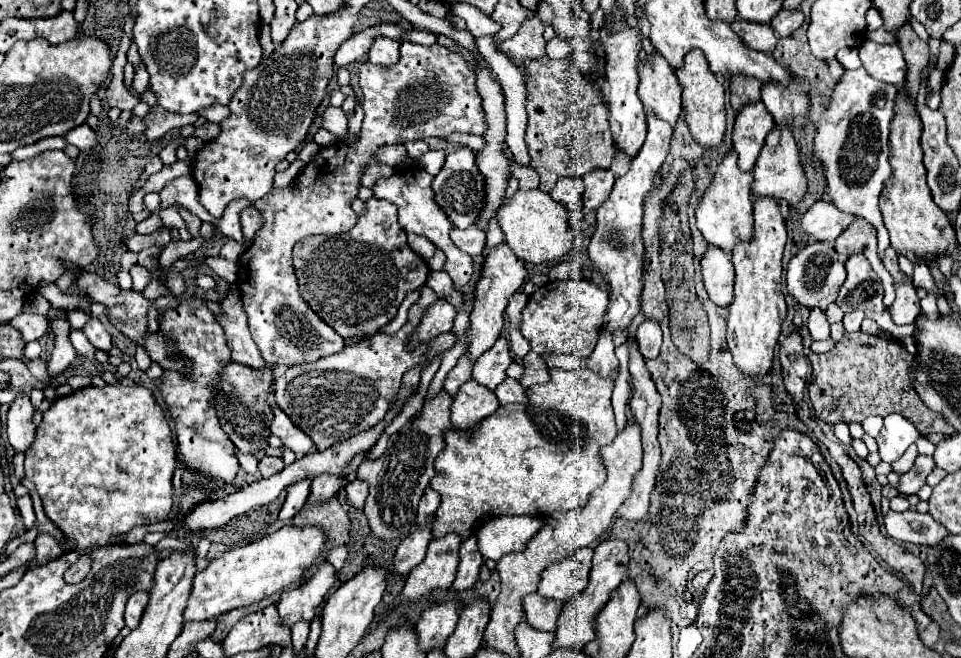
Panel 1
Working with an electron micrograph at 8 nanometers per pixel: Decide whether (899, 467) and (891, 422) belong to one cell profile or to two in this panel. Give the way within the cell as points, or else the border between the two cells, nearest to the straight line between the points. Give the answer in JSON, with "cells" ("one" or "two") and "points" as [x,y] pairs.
{"cells":"two","points":[[892,464],[904,455],[910,445],[915,444]]}

